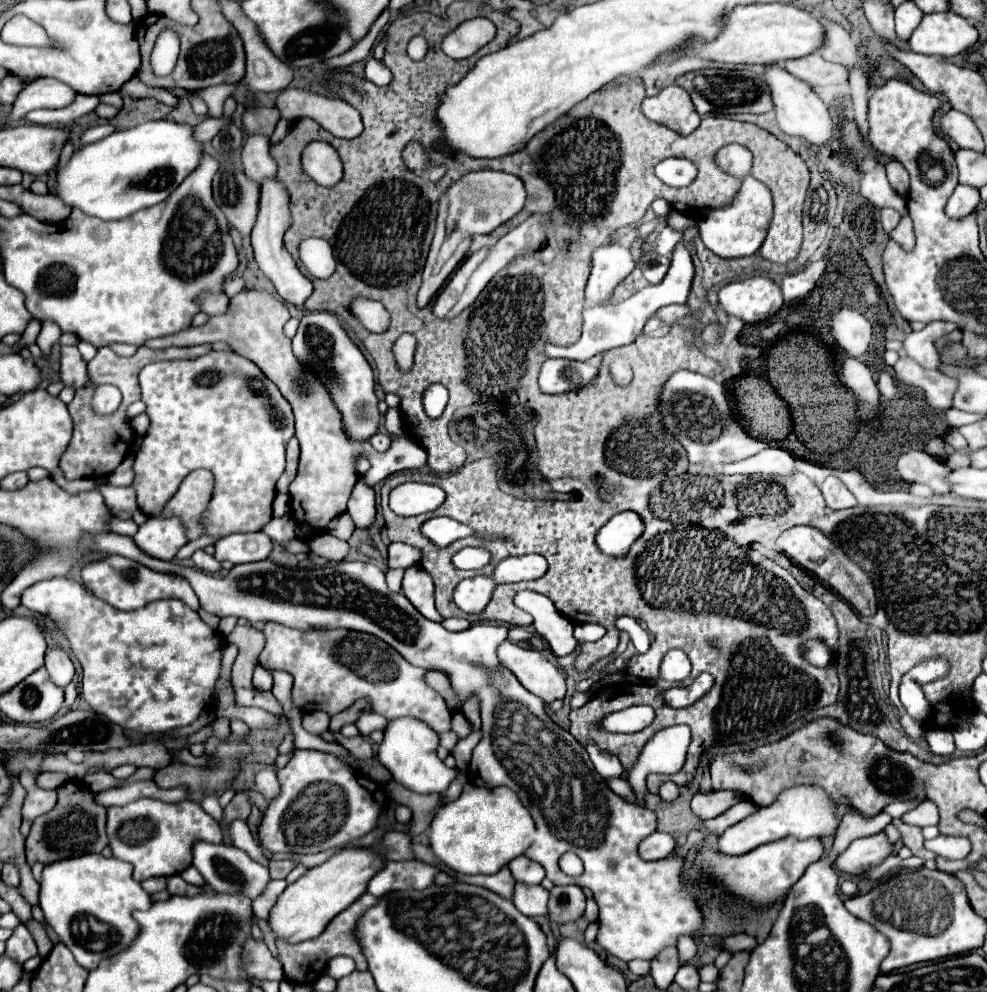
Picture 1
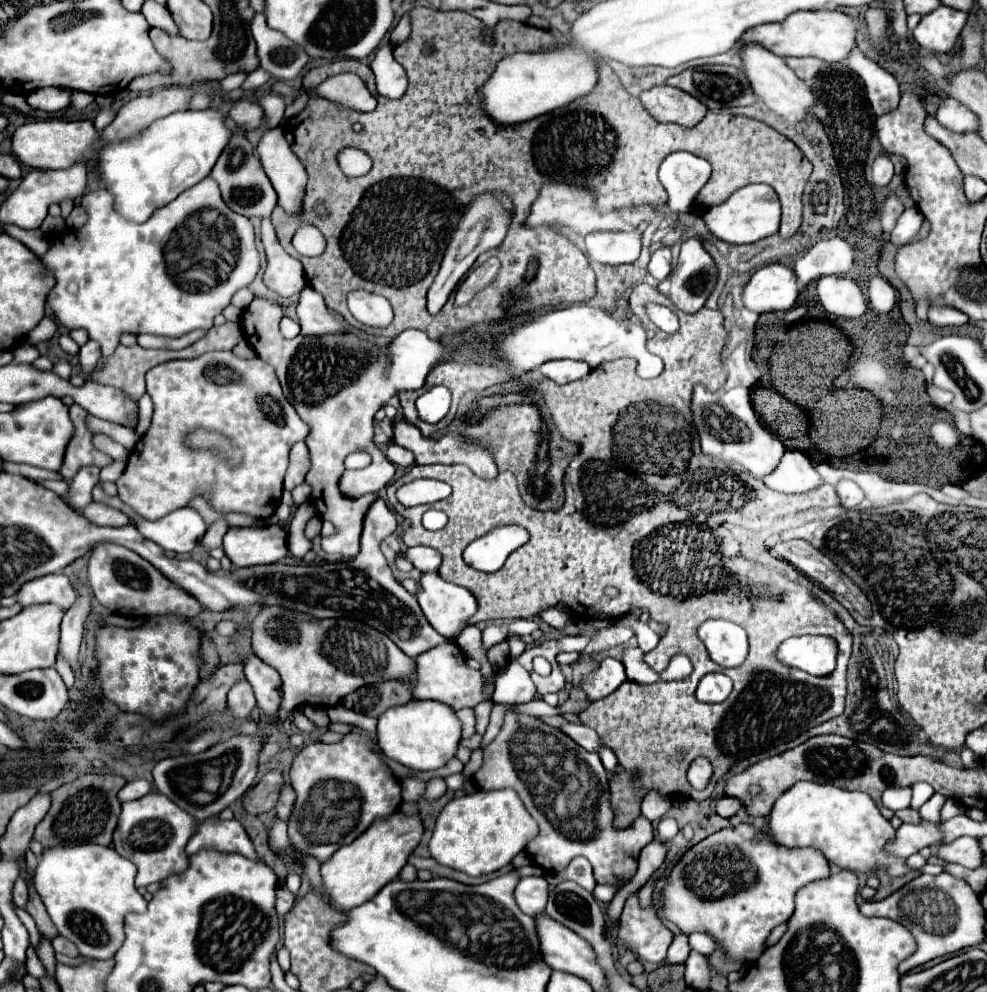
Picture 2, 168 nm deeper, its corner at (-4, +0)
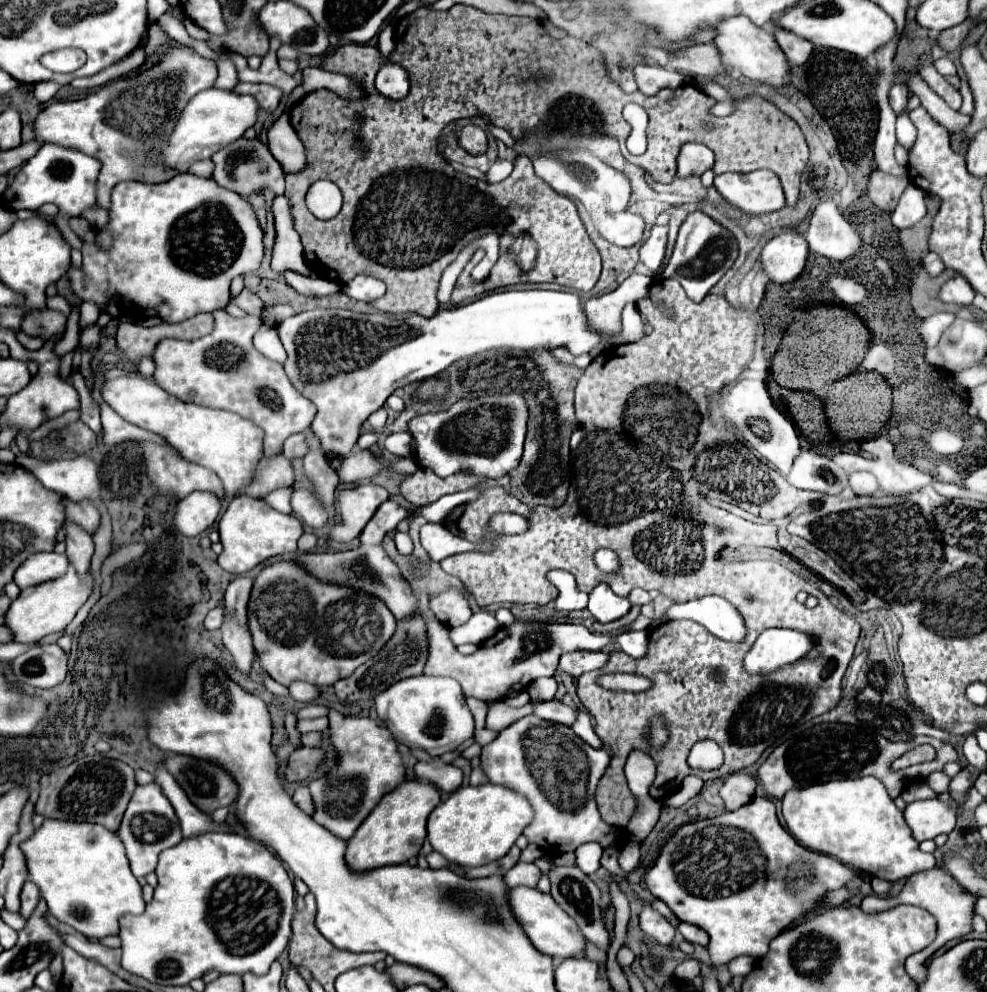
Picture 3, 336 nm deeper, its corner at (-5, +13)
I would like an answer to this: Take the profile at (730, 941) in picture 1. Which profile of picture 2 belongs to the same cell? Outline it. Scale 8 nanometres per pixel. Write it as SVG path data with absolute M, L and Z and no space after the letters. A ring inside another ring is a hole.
M692 933L688 935L688 941L690 941L690 947L702 955L710 955L716 949L716 943L704 933Z

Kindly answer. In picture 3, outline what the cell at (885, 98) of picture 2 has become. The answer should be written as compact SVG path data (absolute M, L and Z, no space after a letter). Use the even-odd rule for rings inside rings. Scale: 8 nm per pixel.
M893 84L889 90L889 106L899 114L907 108L907 100L909 100L909 90L905 84Z

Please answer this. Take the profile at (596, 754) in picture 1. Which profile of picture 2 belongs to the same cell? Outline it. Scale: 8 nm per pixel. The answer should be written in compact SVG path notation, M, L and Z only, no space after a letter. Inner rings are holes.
M564 723L564 725L560 725L560 731L564 731L570 739L574 739L586 751L598 751L602 747L596 731L592 731L590 727L586 727L582 723Z

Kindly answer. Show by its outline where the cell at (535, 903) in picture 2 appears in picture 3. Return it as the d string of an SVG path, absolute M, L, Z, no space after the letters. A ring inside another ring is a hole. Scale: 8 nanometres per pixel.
M519 862L517 866L513 866L507 874L505 874L505 882L509 888L517 888L517 886L529 886L535 888L537 882L541 878L541 870L535 864L523 864Z

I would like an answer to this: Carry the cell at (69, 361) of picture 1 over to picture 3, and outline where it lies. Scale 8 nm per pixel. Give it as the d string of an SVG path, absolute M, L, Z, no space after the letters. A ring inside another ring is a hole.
M58 294L51 298L47 298L47 306L53 310L62 312L66 316L69 316L71 312L71 307L67 300Z

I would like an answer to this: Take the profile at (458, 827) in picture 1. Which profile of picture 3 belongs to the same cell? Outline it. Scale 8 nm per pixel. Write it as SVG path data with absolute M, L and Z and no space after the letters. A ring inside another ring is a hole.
M461 786L431 812L427 832L431 830L433 850L443 854L449 862L459 866L483 866L503 858L531 820L533 808L529 800L507 786Z

